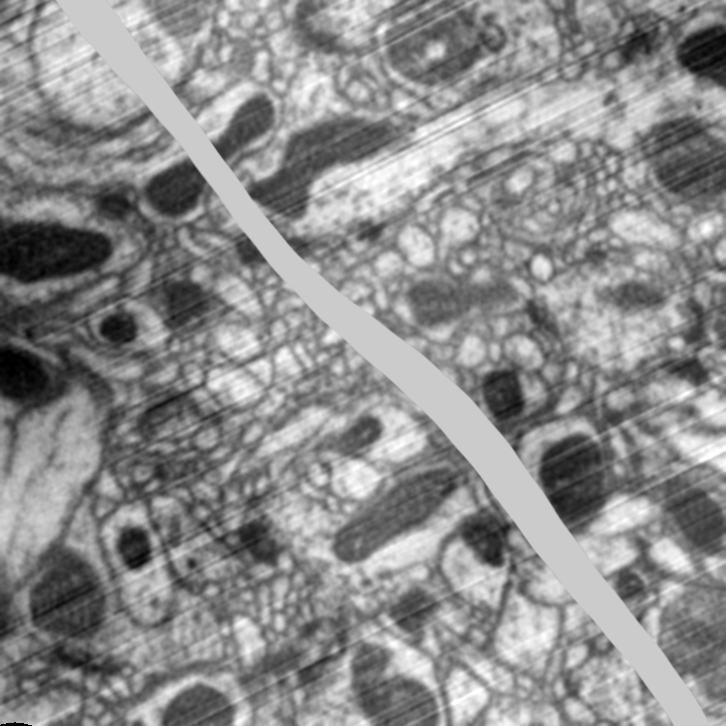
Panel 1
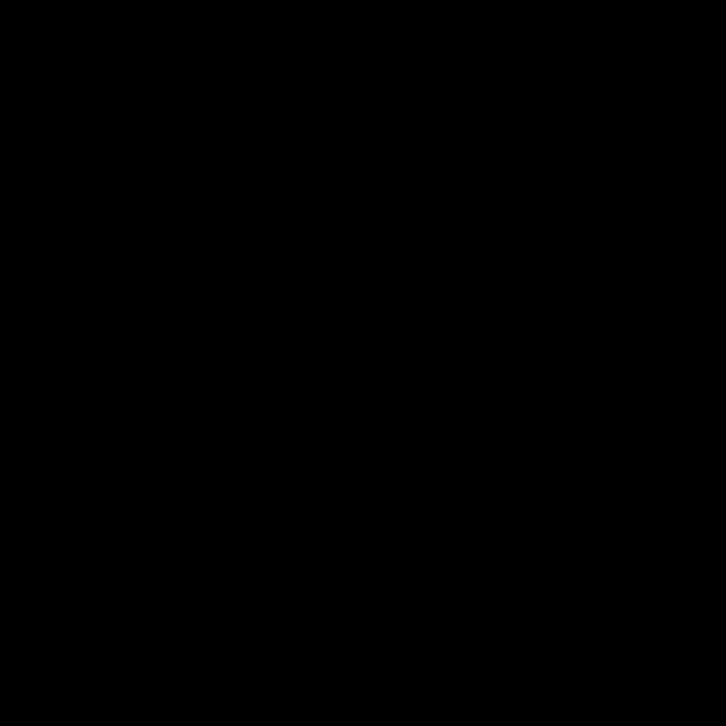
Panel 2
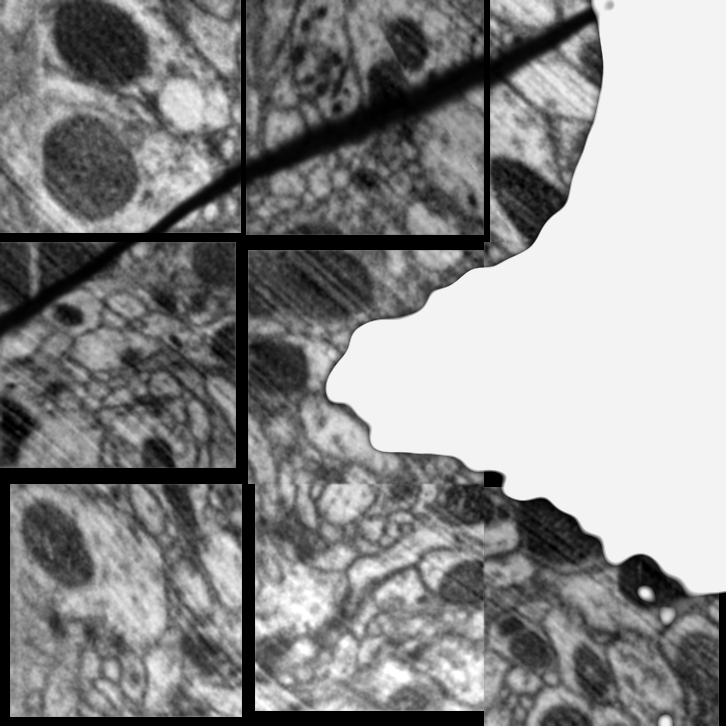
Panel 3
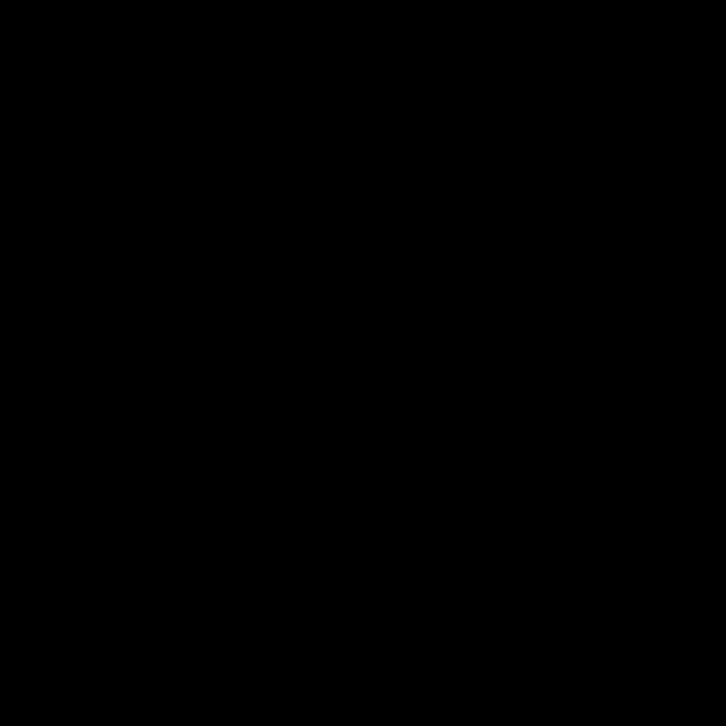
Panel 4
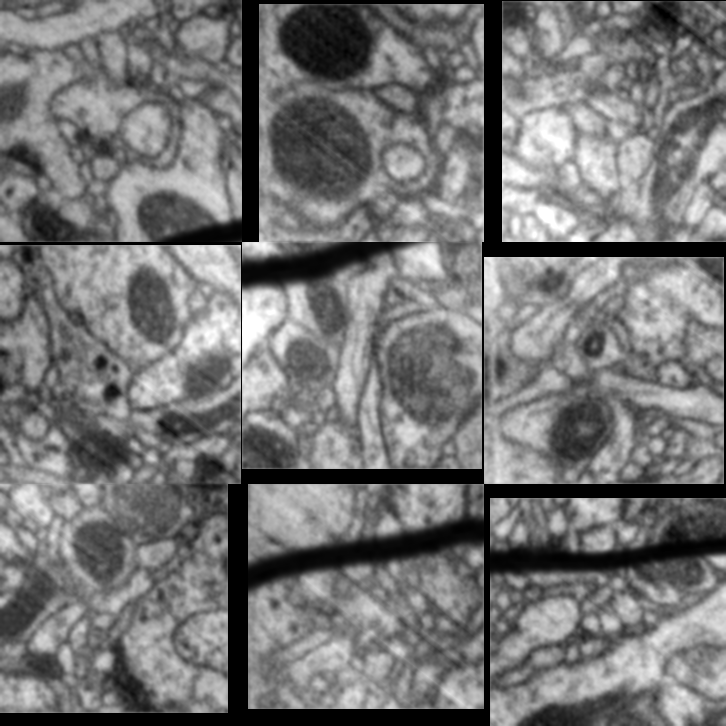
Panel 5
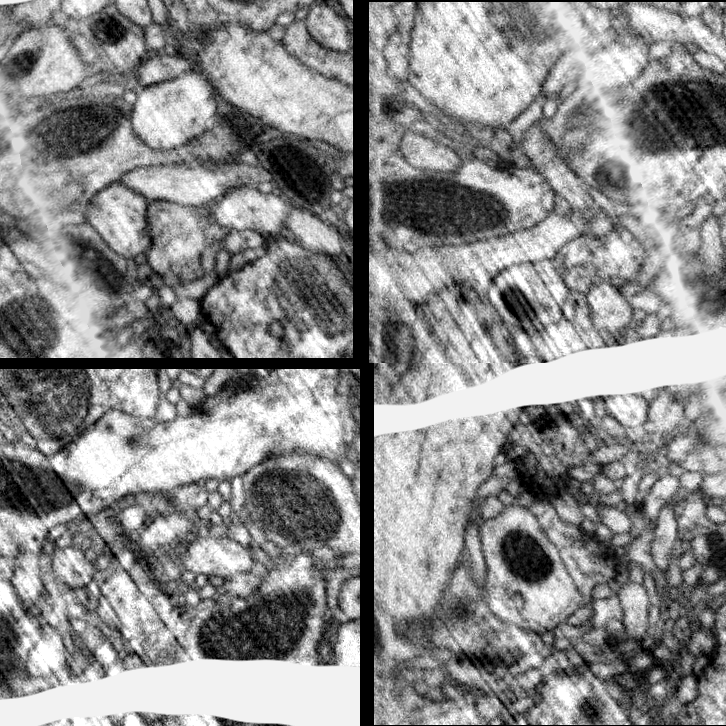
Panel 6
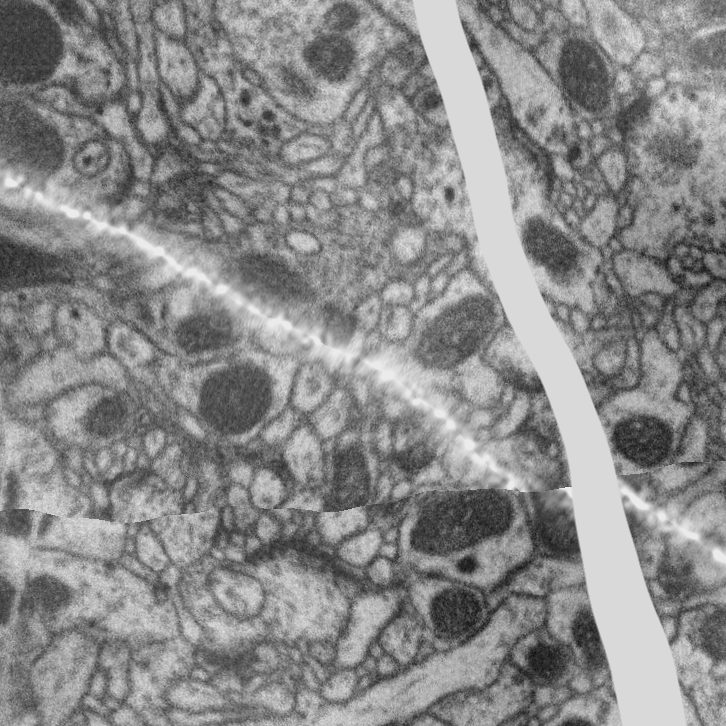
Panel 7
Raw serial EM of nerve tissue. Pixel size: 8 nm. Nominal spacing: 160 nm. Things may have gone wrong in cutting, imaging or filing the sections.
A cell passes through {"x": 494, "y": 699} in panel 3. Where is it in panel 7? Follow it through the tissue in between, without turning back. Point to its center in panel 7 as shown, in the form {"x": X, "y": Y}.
{"x": 478, "y": 713}

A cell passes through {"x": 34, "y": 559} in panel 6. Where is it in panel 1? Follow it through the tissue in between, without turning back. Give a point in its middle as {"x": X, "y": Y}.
{"x": 419, "y": 246}

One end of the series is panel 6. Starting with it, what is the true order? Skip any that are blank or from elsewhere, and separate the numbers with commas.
6, 1, 5, 7, 3

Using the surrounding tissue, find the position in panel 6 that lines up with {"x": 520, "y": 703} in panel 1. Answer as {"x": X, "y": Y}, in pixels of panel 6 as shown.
{"x": 155, "y": 344}

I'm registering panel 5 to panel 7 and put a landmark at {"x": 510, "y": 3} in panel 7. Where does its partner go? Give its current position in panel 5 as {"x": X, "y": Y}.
{"x": 22, "y": 510}

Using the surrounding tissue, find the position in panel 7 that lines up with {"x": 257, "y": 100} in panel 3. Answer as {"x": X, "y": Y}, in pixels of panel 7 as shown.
{"x": 147, "y": 62}

